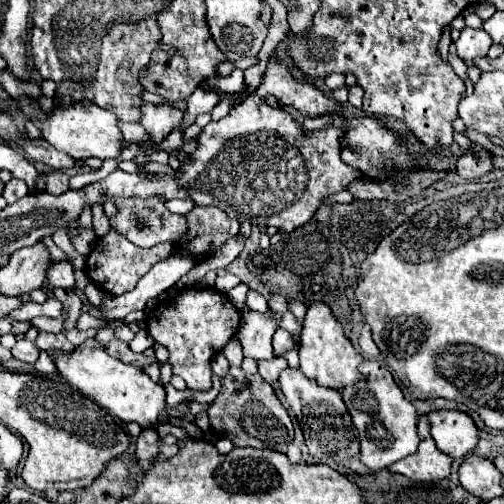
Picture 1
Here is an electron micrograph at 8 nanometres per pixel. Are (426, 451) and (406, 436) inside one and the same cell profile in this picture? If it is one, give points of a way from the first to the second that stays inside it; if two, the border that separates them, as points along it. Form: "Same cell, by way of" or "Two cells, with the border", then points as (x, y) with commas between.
Two cells, with the border (387, 469), (390, 464), (416, 453), (417, 445), (419, 444), (419, 439), (417, 439), (417, 423), (420, 414)

